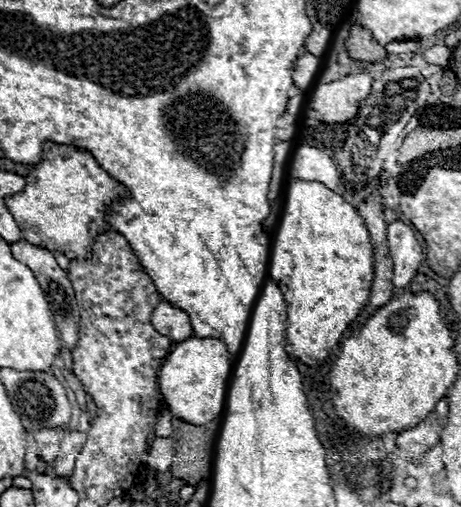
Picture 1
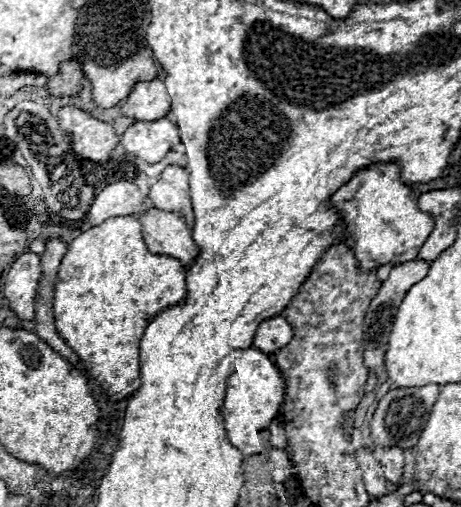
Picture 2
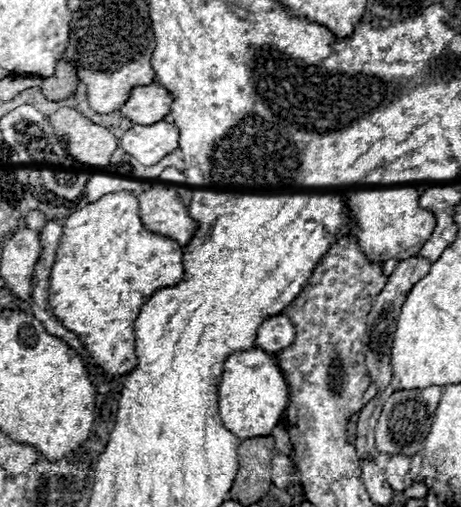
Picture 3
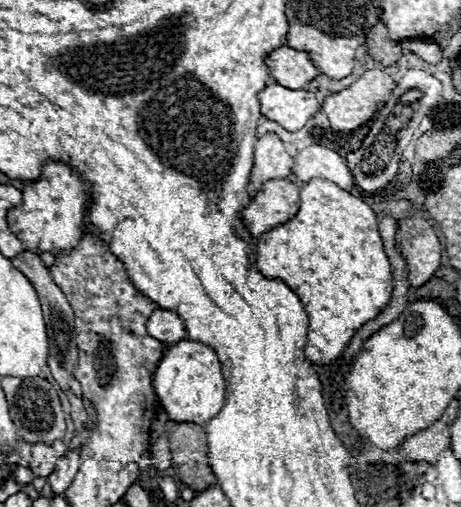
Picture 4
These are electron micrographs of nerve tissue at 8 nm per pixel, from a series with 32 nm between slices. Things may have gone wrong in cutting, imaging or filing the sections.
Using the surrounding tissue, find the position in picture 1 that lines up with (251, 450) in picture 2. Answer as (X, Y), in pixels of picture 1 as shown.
(199, 419)

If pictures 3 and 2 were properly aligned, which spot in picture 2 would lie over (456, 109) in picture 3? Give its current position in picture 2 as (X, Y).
(451, 87)

